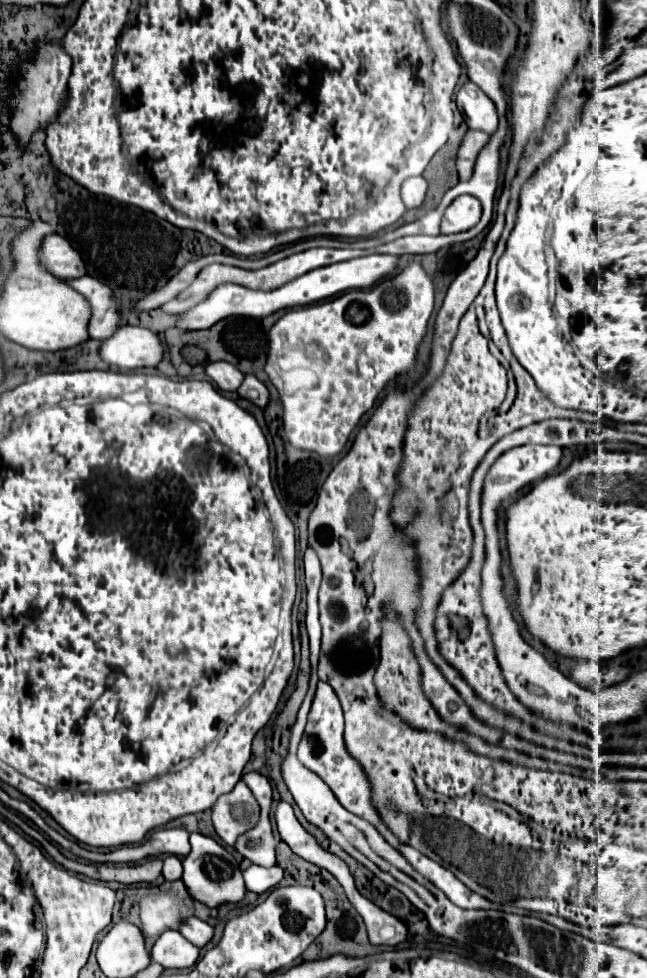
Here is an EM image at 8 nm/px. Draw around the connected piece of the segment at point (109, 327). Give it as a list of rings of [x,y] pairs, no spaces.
[[[92,276],[70,278],[66,280],[66,284],[76,292],[80,292],[90,304],[90,310],[92,310],[92,316],[88,322],[90,338],[104,340],[110,334],[114,334],[116,328],[120,326],[120,314],[112,298],[112,290]]]

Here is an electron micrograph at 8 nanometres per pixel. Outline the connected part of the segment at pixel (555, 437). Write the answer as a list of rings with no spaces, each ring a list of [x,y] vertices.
[[[544,420],[536,422],[534,426],[528,426],[528,430],[516,430],[508,434],[504,440],[496,442],[492,450],[484,456],[484,462],[476,468],[476,474],[472,478],[472,486],[476,486],[478,478],[486,478],[488,468],[498,460],[498,456],[504,454],[510,448],[516,448],[520,444],[558,444],[562,448],[572,444],[586,444],[586,430],[614,430],[602,424],[586,424],[578,420]]]

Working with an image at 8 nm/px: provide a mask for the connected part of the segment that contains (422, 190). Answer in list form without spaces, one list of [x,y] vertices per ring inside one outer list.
[[[412,176],[402,184],[402,200],[406,204],[406,208],[418,208],[424,202],[424,194],[426,194],[426,180],[422,176]]]

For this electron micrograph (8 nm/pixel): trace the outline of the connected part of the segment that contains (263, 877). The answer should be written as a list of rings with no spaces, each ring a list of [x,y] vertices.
[[[248,866],[244,872],[244,882],[246,882],[246,888],[250,892],[256,892],[256,894],[262,894],[274,886],[278,886],[278,882],[282,880],[282,868],[280,866],[272,866],[272,868],[264,868],[264,866]]]

